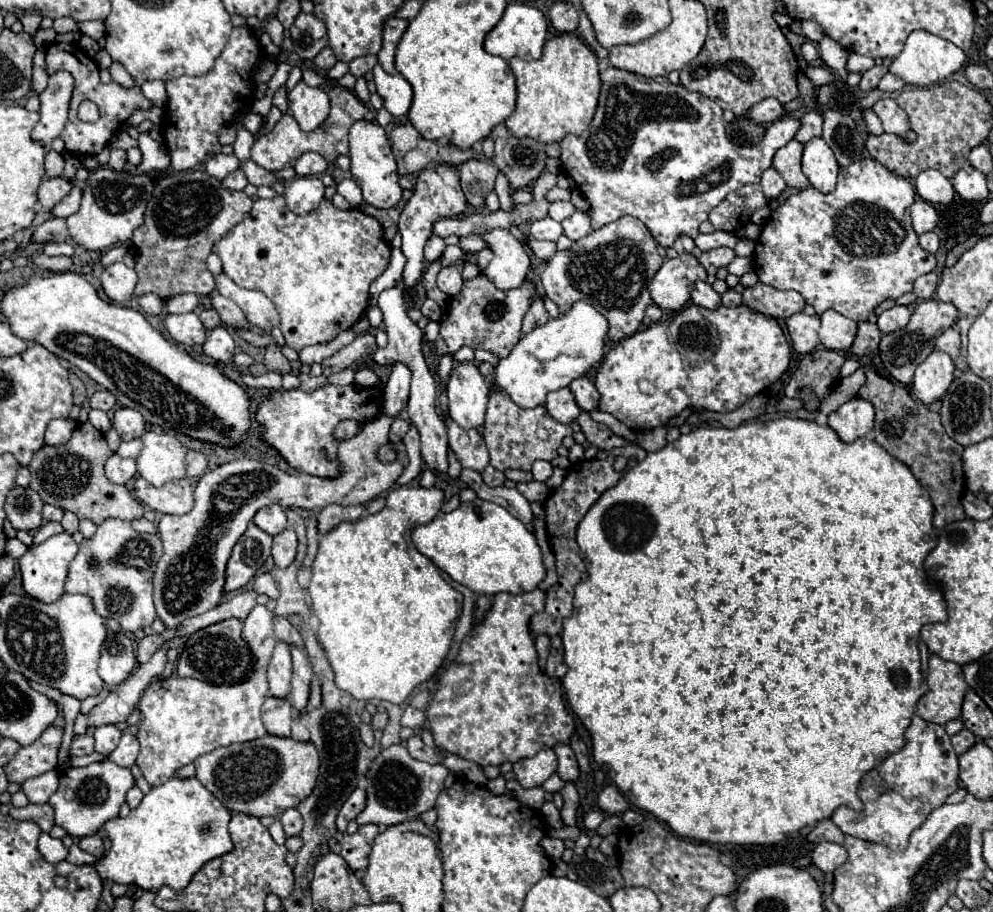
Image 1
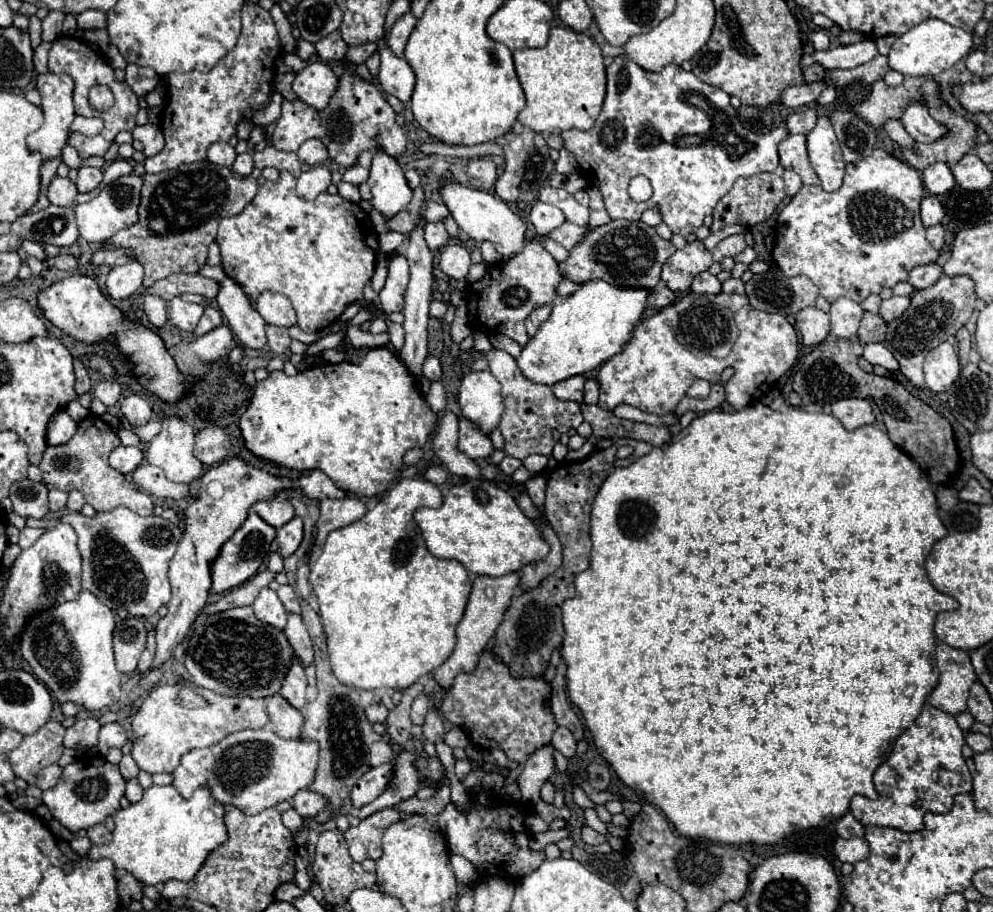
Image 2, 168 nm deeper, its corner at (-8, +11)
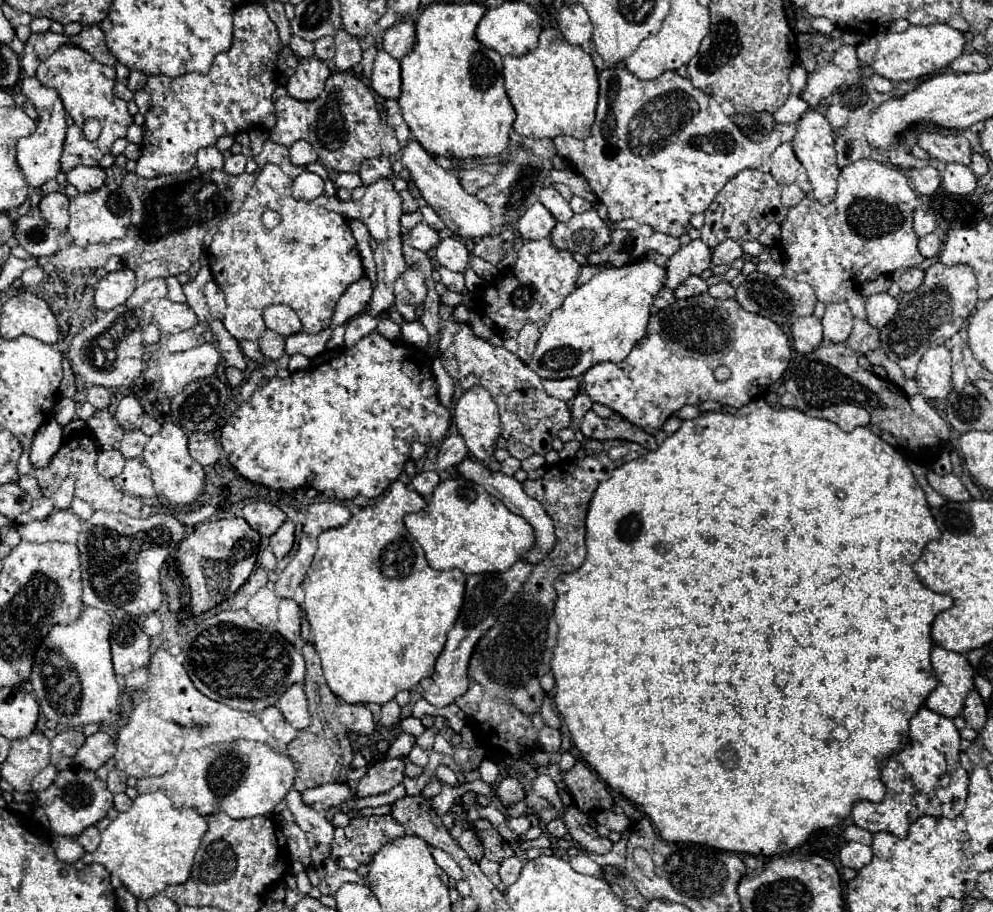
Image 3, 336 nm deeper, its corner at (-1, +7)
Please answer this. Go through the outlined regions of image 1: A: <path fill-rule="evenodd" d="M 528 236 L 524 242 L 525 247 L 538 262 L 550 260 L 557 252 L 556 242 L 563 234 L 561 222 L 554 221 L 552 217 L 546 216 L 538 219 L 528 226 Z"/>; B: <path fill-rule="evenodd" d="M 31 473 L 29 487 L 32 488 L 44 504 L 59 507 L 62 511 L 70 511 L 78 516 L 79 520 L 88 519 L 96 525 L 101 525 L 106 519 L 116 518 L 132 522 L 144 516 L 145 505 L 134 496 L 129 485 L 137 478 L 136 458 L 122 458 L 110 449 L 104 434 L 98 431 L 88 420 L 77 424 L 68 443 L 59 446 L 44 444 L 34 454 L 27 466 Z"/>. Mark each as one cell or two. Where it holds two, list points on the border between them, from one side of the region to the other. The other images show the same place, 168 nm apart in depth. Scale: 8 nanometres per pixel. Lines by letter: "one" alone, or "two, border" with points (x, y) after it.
A: two, border (528, 235), (542, 240), (555, 242)
B: two, border (115, 454), (112, 454), (105, 461), (104, 474), (113, 482), (128, 485)

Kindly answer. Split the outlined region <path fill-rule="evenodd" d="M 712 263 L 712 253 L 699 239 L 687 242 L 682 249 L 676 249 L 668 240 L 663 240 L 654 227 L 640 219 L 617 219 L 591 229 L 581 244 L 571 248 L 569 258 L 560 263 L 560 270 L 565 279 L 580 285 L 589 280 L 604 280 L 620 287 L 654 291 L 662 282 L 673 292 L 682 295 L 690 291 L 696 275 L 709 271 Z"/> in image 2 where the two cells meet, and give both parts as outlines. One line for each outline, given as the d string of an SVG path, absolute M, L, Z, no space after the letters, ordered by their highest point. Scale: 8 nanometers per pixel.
M617 219L591 229L581 244L571 248L570 256L560 263L565 279L588 283L589 280L604 280L620 287L647 288L654 291L661 284L664 262L676 252L668 240L663 240L654 227L641 222Z
M702 241L687 242L664 262L661 282L678 295L688 293L692 280L700 272L709 271L712 263L712 253Z

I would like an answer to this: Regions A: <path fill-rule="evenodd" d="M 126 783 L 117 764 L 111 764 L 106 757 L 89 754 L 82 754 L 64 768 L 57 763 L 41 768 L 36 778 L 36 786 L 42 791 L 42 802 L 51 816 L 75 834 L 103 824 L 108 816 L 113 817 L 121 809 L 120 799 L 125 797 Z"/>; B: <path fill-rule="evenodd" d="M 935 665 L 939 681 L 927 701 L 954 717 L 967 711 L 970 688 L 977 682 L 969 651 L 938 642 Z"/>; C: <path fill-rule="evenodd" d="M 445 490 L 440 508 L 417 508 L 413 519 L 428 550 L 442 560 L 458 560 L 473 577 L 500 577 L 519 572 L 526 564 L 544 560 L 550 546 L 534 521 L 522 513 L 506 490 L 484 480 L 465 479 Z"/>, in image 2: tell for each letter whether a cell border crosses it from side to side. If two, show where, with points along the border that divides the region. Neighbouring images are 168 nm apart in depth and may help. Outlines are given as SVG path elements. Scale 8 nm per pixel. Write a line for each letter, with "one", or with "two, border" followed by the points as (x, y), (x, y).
A: two, border (63, 768), (57, 781), (42, 791)
B: one
C: one

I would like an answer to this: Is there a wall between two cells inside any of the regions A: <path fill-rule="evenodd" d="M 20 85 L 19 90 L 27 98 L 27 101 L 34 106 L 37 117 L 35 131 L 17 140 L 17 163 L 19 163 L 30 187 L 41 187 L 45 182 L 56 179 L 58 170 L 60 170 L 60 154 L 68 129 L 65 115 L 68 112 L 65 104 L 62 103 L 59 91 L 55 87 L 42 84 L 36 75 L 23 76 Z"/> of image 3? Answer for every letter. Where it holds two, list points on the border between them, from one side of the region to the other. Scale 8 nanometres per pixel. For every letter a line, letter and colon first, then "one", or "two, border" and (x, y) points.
A: one

